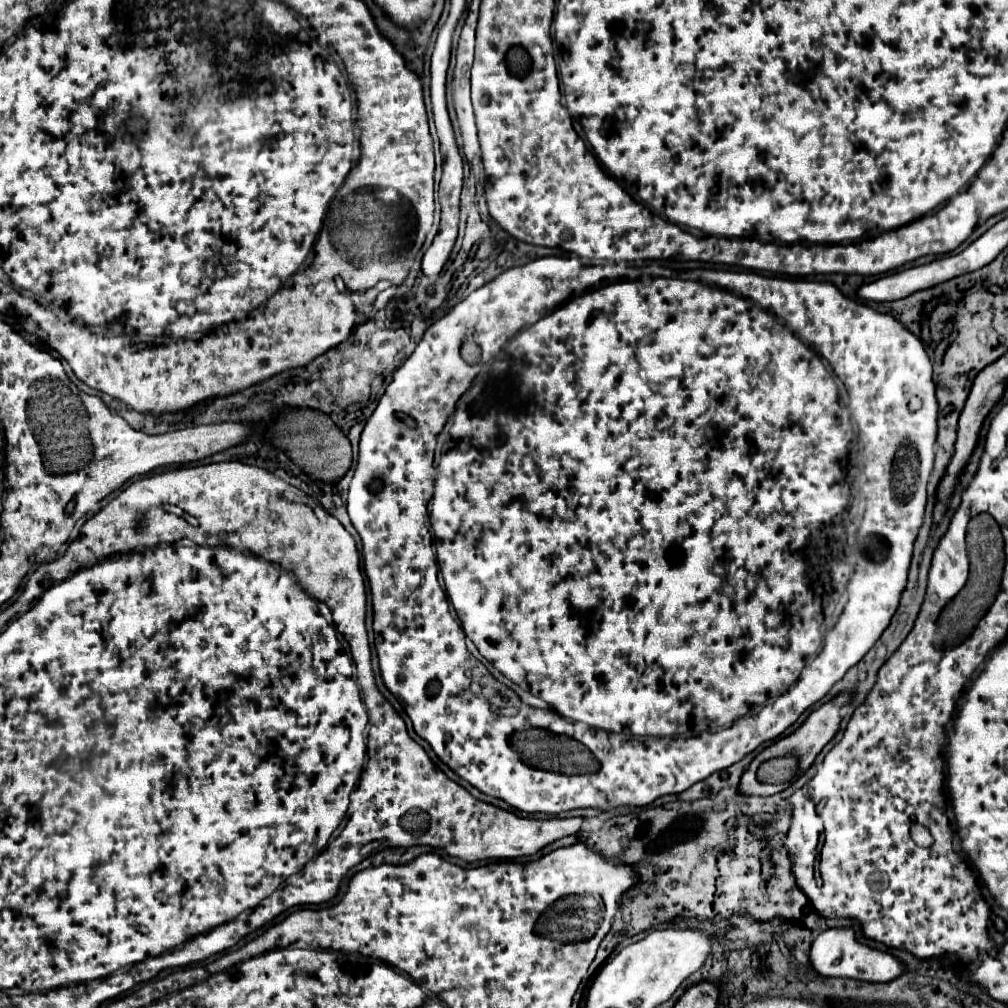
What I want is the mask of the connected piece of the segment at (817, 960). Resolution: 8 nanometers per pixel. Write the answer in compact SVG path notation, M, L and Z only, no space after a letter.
M831 928L827 932L821 932L811 944L809 958L821 976L833 976L833 978L853 978L853 980L863 980L863 982L889 982L903 972L903 964L891 954L859 944L851 928Z

